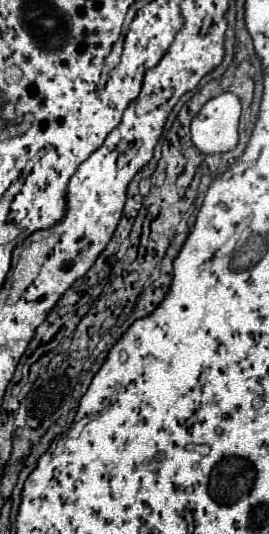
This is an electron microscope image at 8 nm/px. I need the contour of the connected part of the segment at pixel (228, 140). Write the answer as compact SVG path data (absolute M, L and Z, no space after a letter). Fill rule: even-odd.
M220 94L210 98L194 116L190 136L202 154L232 152L238 146L242 104L234 94Z

